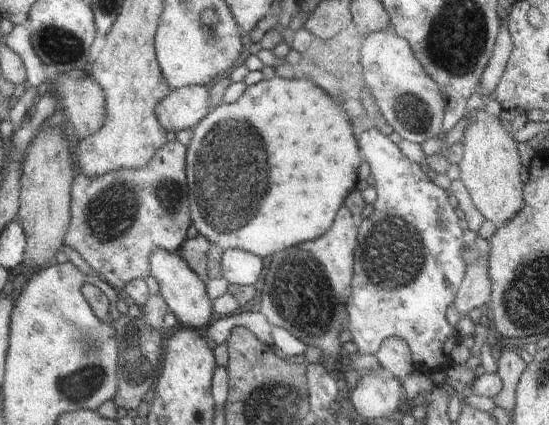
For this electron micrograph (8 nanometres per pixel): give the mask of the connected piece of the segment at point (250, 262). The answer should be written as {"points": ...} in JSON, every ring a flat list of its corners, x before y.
{"points":[[237,248,222,250,222,276,230,284,255,286,263,271,261,257]]}

